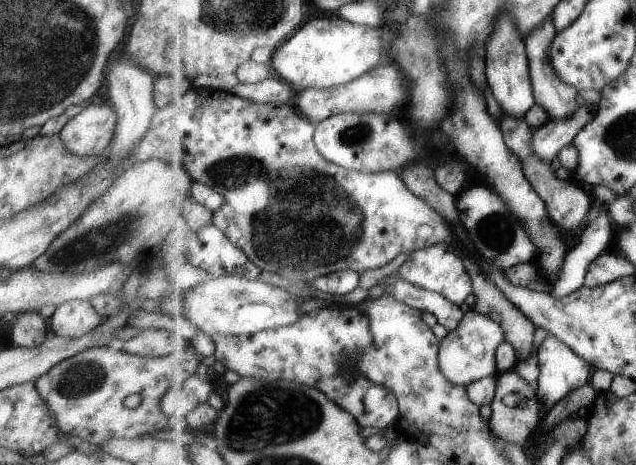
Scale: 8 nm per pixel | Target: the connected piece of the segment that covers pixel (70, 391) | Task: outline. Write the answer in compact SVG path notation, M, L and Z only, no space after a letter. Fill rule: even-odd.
M191 343L182 353L174 352L148 357L113 350L108 345L92 346L59 361L33 382L36 391L56 418L57 428L64 435L76 435L82 442L88 441L92 445L100 446L110 438L137 438L146 434L166 434L166 415L159 406L161 397L168 388L173 388L175 385L182 387L189 377L197 373L205 349L204 343ZM130 393L140 396L140 403L134 409L126 408L122 404L124 397Z

